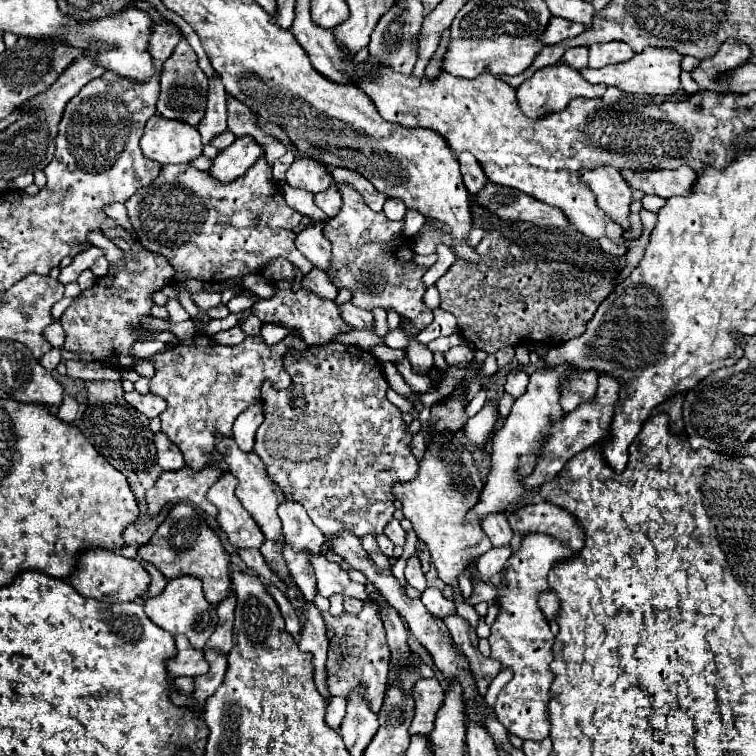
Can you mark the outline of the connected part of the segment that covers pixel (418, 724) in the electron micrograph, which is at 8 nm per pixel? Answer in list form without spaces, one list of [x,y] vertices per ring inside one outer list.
[[[422,678],[414,688],[416,696],[416,716],[410,726],[410,734],[428,736],[434,728],[434,716],[444,704],[444,690],[436,678]]]

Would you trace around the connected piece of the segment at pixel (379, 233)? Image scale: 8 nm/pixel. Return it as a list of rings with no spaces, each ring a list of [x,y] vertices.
[[[334,182],[334,186],[338,188],[338,192],[342,194],[342,210],[338,216],[334,218],[328,218],[324,222],[324,236],[330,240],[332,244],[332,260],[330,260],[330,268],[328,268],[328,278],[330,282],[342,290],[350,290],[352,292],[352,304],[356,304],[358,308],[362,310],[374,310],[374,308],[384,308],[384,310],[394,310],[400,320],[402,320],[402,330],[412,338],[408,342],[408,346],[404,348],[404,354],[406,358],[410,360],[412,368],[416,372],[430,372],[434,368],[434,358],[432,358],[432,352],[428,350],[426,344],[420,344],[416,338],[418,332],[422,332],[430,322],[432,322],[432,310],[424,306],[422,302],[422,296],[426,292],[426,286],[422,282],[422,276],[426,272],[424,266],[418,266],[414,264],[414,250],[412,250],[412,242],[410,238],[404,236],[404,220],[388,220],[384,216],[384,212],[374,212],[368,204],[364,204],[362,196],[350,186],[350,184],[338,184]]]

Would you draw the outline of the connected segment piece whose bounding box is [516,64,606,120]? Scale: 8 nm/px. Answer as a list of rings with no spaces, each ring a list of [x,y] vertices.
[[[554,64],[554,66],[546,66],[542,70],[538,70],[532,78],[524,80],[518,90],[516,90],[516,98],[518,104],[522,108],[524,114],[528,114],[532,120],[538,120],[542,116],[548,116],[550,112],[560,112],[572,98],[584,96],[584,98],[600,98],[606,92],[604,84],[590,84],[586,82],[578,70],[572,70],[566,64]]]

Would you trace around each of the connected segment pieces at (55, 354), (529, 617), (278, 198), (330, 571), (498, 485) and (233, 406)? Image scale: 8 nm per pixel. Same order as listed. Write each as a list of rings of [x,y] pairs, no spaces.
[[[52,348],[50,352],[46,352],[42,358],[40,358],[40,364],[50,372],[50,370],[54,370],[56,366],[58,366],[58,362],[60,362],[60,350],[56,350],[56,348]]]
[[[528,532],[522,536],[520,550],[512,554],[504,568],[504,588],[498,592],[498,616],[492,624],[490,648],[492,658],[502,662],[502,668],[512,668],[514,678],[498,694],[494,706],[498,722],[522,740],[544,740],[548,738],[548,700],[550,686],[554,682],[554,672],[550,670],[552,662],[552,644],[554,634],[550,632],[548,620],[538,606],[538,596],[548,592],[548,572],[560,560],[574,556],[574,550],[550,534]]]
[[[264,158],[242,178],[228,184],[218,182],[208,172],[196,170],[190,164],[162,166],[160,176],[150,186],[132,194],[124,206],[146,250],[162,254],[174,270],[202,282],[242,280],[246,274],[258,274],[280,256],[292,262],[302,276],[314,268],[294,246],[296,234],[290,230],[300,224],[302,216],[286,204]]]
[[[312,556],[312,566],[316,570],[320,588],[324,590],[324,598],[330,598],[332,594],[342,594],[342,596],[358,598],[362,602],[368,600],[366,586],[352,582],[338,564],[328,562],[324,556]]]
[[[542,368],[530,376],[530,384],[526,392],[520,398],[516,398],[512,412],[504,422],[504,428],[498,430],[494,436],[494,452],[490,458],[488,480],[486,480],[486,486],[482,490],[478,504],[468,512],[470,520],[482,520],[484,516],[492,512],[506,512],[514,508],[514,504],[524,492],[520,478],[532,474],[532,468],[536,464],[536,456],[540,452],[540,444],[544,436],[548,436],[550,426],[556,420],[560,420],[564,414],[558,402],[560,400],[560,378],[564,378],[570,372],[574,372],[574,368],[554,368],[552,372]]]
[[[194,334],[192,338],[184,340],[182,344],[170,346],[164,352],[158,352],[152,356],[152,364],[156,374],[150,380],[150,392],[164,398],[168,402],[168,408],[160,414],[162,420],[162,432],[180,448],[180,452],[184,454],[186,466],[192,470],[202,470],[210,464],[218,464],[224,460],[224,456],[220,452],[216,452],[216,434],[222,434],[226,438],[232,438],[232,424],[234,420],[254,402],[260,402],[260,386],[264,380],[270,380],[274,384],[274,388],[286,388],[292,378],[288,376],[288,372],[284,370],[284,356],[290,350],[296,352],[304,352],[310,346],[306,342],[302,342],[298,336],[288,336],[286,340],[274,344],[274,346],[266,346],[262,342],[262,336],[246,336],[246,340],[238,346],[222,346],[216,344],[210,336],[206,334]]]

